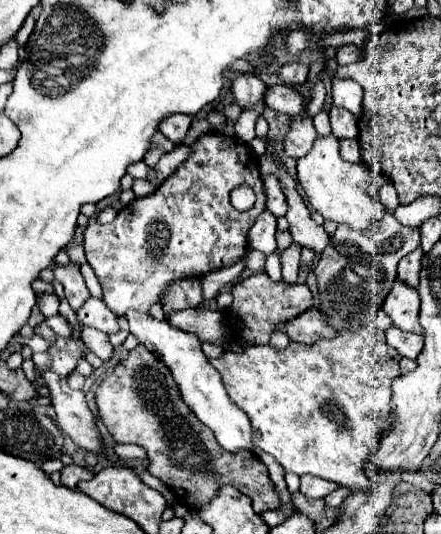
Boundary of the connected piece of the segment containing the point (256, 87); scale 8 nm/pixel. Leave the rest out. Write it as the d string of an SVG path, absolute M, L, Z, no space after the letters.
M241 74L233 80L233 96L235 96L235 104L245 108L253 108L259 102L263 102L263 94L267 90L267 84L255 76L255 74Z

